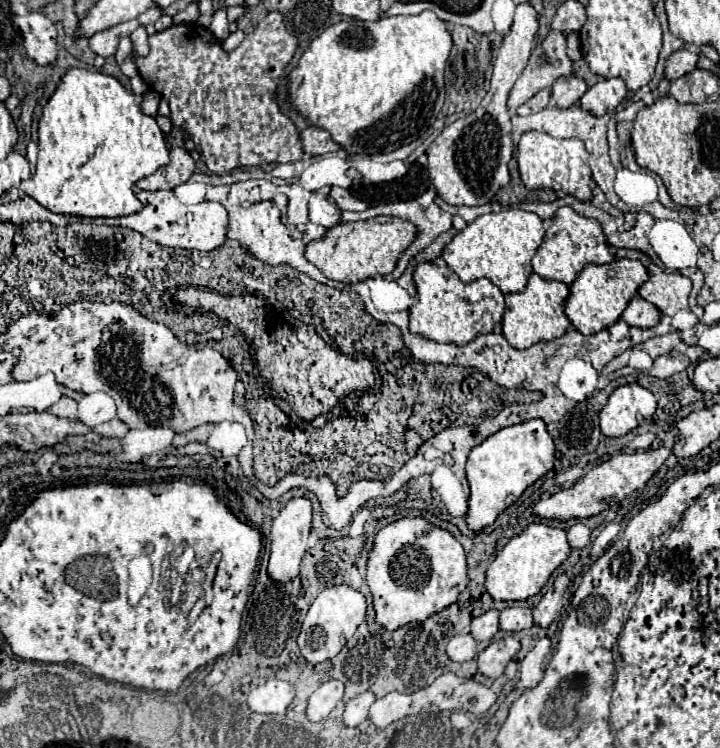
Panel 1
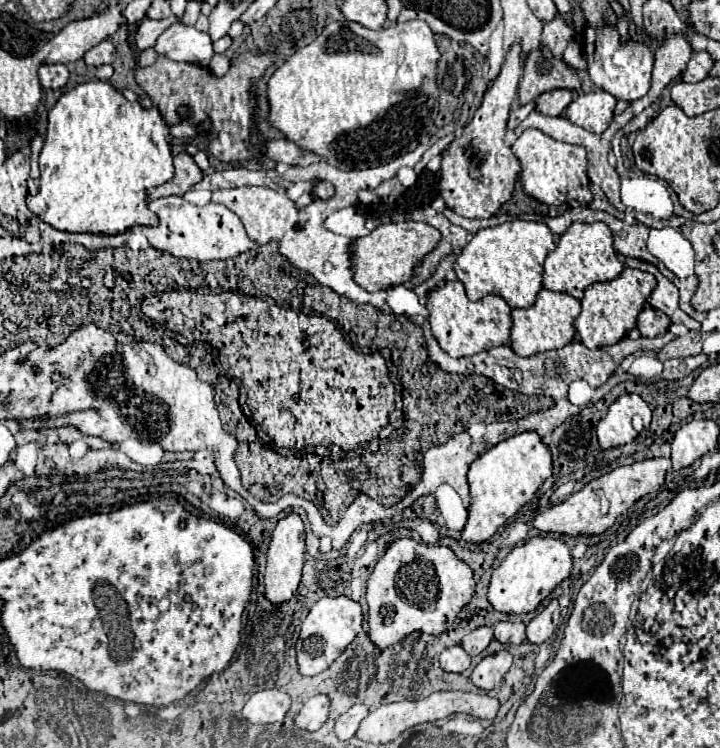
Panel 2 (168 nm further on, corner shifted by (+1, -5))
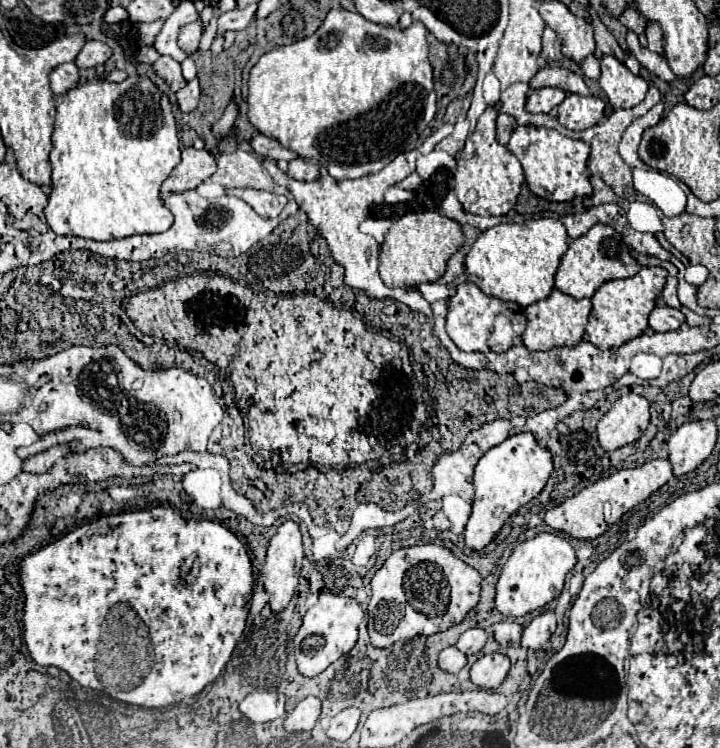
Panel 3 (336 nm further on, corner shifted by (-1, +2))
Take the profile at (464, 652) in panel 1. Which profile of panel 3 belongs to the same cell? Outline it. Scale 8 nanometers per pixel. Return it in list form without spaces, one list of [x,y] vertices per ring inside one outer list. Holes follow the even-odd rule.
[[[447,647],[439,653],[439,669],[443,669],[445,673],[459,673],[463,667],[467,665],[467,657],[457,651],[457,647]]]

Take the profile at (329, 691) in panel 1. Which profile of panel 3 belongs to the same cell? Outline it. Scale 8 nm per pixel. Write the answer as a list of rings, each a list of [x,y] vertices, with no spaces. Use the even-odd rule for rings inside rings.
[[[317,697],[303,699],[285,719],[285,731],[311,731],[321,713],[321,701]]]

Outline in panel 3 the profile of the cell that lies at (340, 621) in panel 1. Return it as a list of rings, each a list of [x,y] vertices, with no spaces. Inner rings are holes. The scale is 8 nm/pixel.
[[[331,593],[319,595],[317,603],[309,607],[309,611],[305,613],[299,633],[293,637],[299,673],[305,677],[317,677],[331,663],[347,655],[357,643],[357,631],[359,631],[361,621],[363,621],[363,609],[359,607],[355,599],[339,597]]]

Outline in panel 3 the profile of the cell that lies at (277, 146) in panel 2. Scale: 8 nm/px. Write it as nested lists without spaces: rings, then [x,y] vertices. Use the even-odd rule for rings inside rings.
[[[253,135],[251,147],[257,155],[261,155],[265,159],[273,159],[273,161],[291,161],[297,157],[297,155],[293,155],[293,151],[285,151],[275,139],[269,139],[265,135]]]

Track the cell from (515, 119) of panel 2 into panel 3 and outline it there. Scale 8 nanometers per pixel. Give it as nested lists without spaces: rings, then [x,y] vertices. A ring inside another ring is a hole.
[[[501,113],[501,115],[497,117],[497,141],[499,141],[501,145],[505,145],[505,143],[509,141],[509,137],[511,137],[511,133],[513,133],[515,127],[517,127],[515,119],[513,119],[511,115]]]

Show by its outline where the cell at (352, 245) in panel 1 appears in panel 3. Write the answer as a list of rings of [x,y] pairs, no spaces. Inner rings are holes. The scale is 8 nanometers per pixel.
[[[439,211],[407,213],[391,225],[381,245],[379,275],[389,287],[417,287],[421,283],[435,283],[445,273],[447,261],[463,247],[463,243],[465,235],[455,219],[449,219]]]

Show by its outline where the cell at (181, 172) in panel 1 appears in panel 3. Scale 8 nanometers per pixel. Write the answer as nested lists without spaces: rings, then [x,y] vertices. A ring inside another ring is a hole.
[[[195,147],[183,149],[183,161],[171,171],[163,183],[163,193],[183,193],[195,189],[207,177],[217,171],[215,157],[209,151],[197,151]]]

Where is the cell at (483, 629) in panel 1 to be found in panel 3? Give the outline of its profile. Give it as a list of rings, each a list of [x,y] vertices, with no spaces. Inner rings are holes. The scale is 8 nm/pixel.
[[[469,629],[459,637],[455,647],[459,651],[463,651],[465,655],[473,655],[473,653],[479,653],[483,649],[485,641],[487,641],[487,633],[483,629]]]

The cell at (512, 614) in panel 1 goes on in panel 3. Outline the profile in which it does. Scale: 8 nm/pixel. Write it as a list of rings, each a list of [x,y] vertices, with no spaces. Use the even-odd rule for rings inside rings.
[[[501,621],[501,623],[495,623],[493,625],[495,641],[501,647],[517,645],[521,641],[521,633],[523,633],[523,627],[519,623],[515,623],[515,621]]]

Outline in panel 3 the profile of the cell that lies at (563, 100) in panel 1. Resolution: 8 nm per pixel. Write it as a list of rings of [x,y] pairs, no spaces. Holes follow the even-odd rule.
[[[545,87],[545,89],[533,89],[527,97],[525,109],[529,113],[549,113],[551,109],[555,109],[563,99],[567,97],[565,91],[561,89],[553,89],[553,87]]]

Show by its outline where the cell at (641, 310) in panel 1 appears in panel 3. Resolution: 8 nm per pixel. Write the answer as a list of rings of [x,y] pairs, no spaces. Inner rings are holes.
[[[659,305],[653,309],[653,313],[649,315],[649,327],[659,331],[659,333],[667,333],[667,331],[675,331],[683,325],[685,315],[679,309],[667,307],[667,305]]]

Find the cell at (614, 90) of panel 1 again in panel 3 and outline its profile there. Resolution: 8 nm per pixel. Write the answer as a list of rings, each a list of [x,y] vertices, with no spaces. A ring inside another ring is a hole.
[[[567,95],[557,107],[557,119],[571,131],[583,131],[593,127],[605,115],[605,101],[599,97]]]

